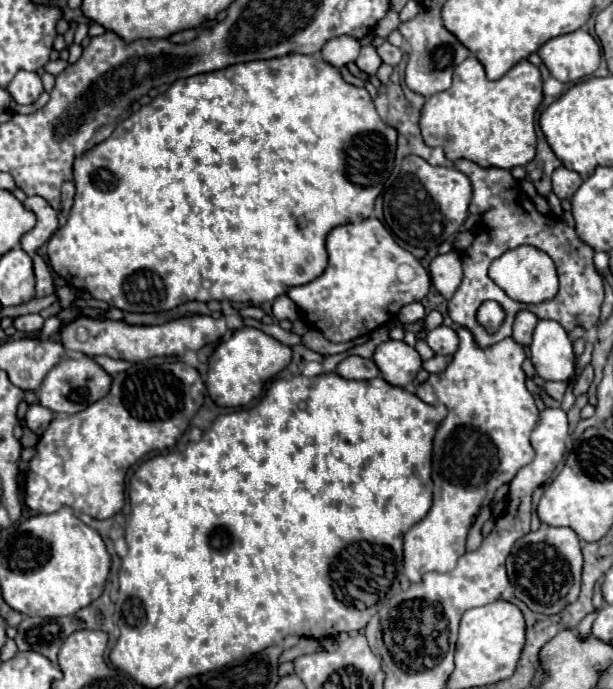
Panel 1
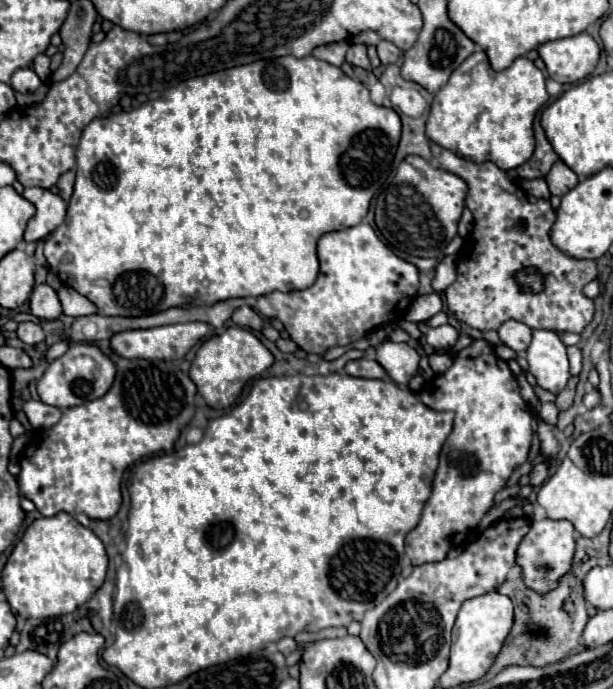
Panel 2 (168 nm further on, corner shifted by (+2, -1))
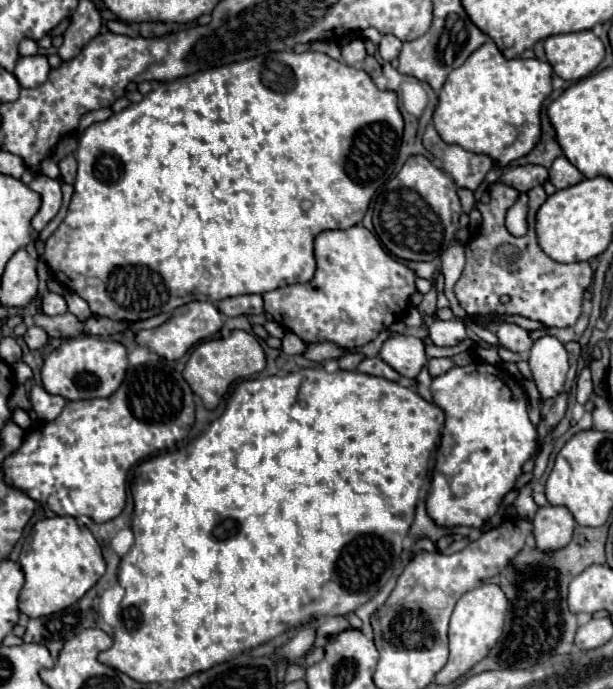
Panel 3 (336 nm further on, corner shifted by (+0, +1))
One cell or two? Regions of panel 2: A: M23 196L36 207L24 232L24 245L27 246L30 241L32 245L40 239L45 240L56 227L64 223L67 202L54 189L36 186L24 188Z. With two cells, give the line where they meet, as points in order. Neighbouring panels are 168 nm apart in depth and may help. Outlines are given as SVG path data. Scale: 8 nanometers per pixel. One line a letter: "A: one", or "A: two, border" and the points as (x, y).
A: one

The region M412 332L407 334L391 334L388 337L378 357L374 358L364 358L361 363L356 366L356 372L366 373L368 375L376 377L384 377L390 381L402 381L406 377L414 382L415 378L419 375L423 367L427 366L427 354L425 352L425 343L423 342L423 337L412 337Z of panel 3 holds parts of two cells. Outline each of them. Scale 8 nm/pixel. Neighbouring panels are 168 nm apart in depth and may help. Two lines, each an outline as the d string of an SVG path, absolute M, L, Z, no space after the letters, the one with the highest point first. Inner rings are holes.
M412 332L407 334L391 334L388 337L379 357L381 357L394 371L405 380L406 377L414 382L423 367L427 366L427 354L423 337L412 337Z
M381 357L364 358L356 366L356 372L366 373L376 377L384 377L390 381L402 381L401 376L388 365Z

